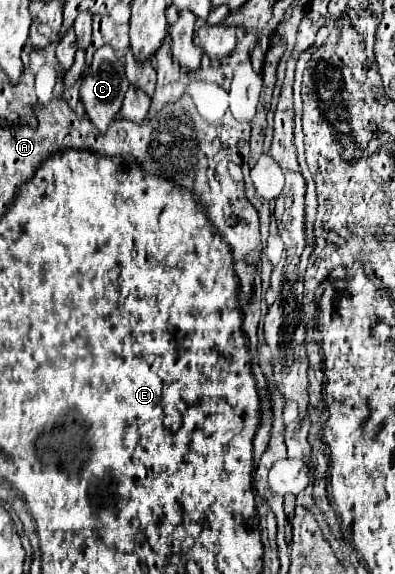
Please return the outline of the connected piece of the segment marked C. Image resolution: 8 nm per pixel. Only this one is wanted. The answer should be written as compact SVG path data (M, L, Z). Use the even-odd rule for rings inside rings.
M106 44L106 46L98 48L94 52L92 64L88 66L88 72L82 78L80 96L82 96L82 102L84 102L88 118L92 120L92 124L100 132L104 132L108 128L108 124L116 118L116 114L118 114L118 110L122 106L126 90L128 90L128 78L126 78L126 72L124 72L124 62L114 54L112 46Z

